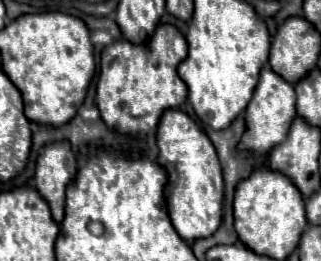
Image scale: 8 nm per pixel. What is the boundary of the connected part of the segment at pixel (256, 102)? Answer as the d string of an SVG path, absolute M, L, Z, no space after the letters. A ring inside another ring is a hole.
M265 65L261 69L261 77L255 87L253 99L245 109L247 131L245 131L239 147L259 153L259 155L269 153L275 145L279 145L285 139L293 117L295 117L295 89L293 89L293 85L287 83L281 75L277 75L269 65Z

